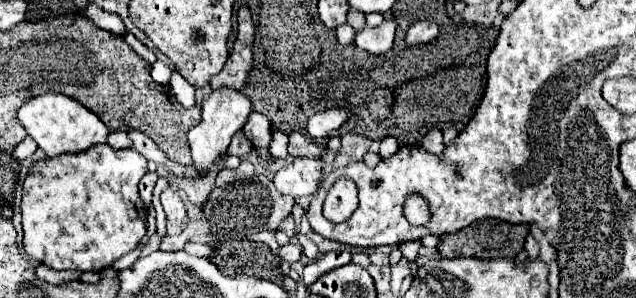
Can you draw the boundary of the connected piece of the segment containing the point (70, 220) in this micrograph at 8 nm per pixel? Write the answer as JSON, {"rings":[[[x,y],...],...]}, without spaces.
{"rings":[[[108,144],[88,152],[44,158],[30,166],[22,190],[22,228],[26,254],[52,270],[100,272],[136,248],[146,232],[146,206],[138,196],[138,182],[148,172],[142,154],[124,148],[112,150]]]}

